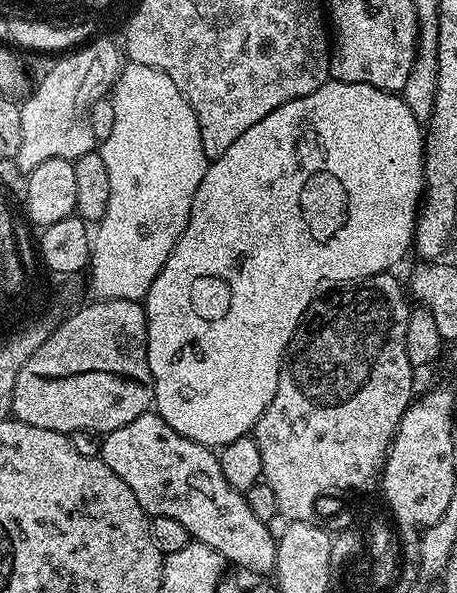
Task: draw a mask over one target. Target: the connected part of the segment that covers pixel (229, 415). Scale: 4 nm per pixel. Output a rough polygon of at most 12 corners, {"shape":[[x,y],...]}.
{"shape":[[330,79],[211,158],[154,409],[249,436],[319,281],[410,253],[424,135]]}

